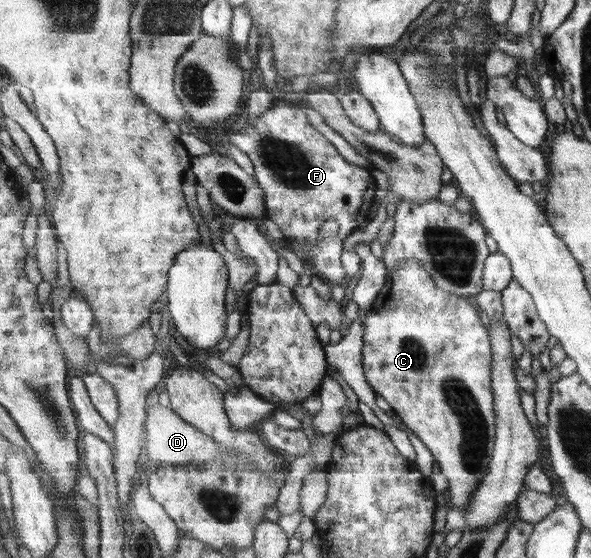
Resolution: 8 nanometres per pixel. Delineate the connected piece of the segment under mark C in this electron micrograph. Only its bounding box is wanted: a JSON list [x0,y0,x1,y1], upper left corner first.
[362,258,496,516]

